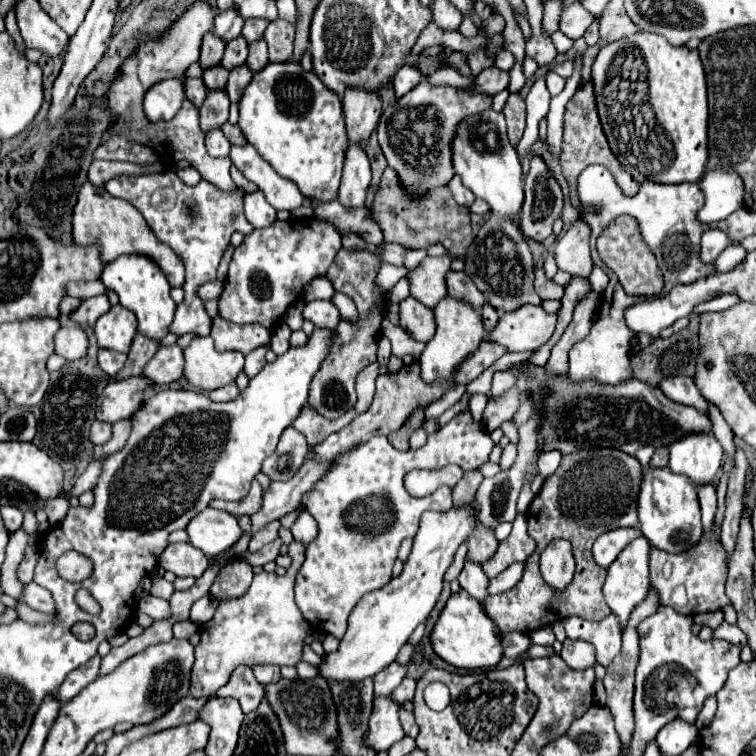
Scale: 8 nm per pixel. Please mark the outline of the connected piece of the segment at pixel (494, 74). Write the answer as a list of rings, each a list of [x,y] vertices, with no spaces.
[[[489,66],[473,78],[471,90],[473,92],[489,92],[489,96],[493,96],[493,94],[505,90],[507,84],[509,84],[509,74],[495,66]]]

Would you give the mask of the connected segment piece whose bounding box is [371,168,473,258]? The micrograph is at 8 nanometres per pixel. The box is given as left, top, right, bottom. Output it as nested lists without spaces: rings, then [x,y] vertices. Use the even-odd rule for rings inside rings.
[[[387,168],[381,178],[379,194],[373,202],[371,214],[381,224],[385,242],[397,242],[405,248],[427,248],[435,242],[441,242],[453,256],[463,258],[469,250],[469,244],[473,244],[469,210],[453,202],[447,186],[435,188],[429,200],[405,200],[405,192],[401,192],[401,184],[397,184],[397,172],[391,168]]]

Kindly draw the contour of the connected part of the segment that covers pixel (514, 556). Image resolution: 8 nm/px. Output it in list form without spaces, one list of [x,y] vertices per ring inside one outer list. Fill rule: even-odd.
[[[519,514],[513,522],[511,534],[503,542],[499,542],[497,552],[493,554],[493,558],[489,562],[483,564],[483,570],[489,578],[495,578],[499,572],[503,572],[513,562],[527,560],[527,558],[521,558],[521,556],[531,556],[533,550],[535,550],[535,544],[533,544],[533,538],[527,534],[525,516]]]

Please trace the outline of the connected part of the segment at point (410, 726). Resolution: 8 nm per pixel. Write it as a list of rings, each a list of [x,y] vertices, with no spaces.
[[[401,707],[401,710],[399,710],[399,718],[405,735],[415,739],[419,733],[419,727],[415,721],[413,713]]]

